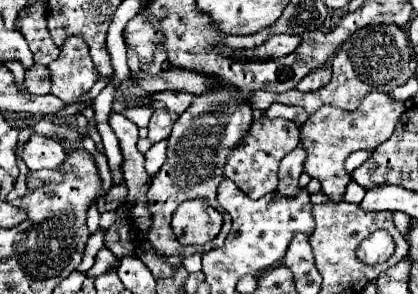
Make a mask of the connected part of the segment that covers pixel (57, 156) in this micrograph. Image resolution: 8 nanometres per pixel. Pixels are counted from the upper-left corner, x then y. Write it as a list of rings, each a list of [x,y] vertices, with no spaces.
[[[32,134],[30,140],[24,144],[20,156],[30,170],[40,170],[40,168],[56,170],[66,160],[66,150],[62,148],[60,140],[46,138],[42,134]]]

